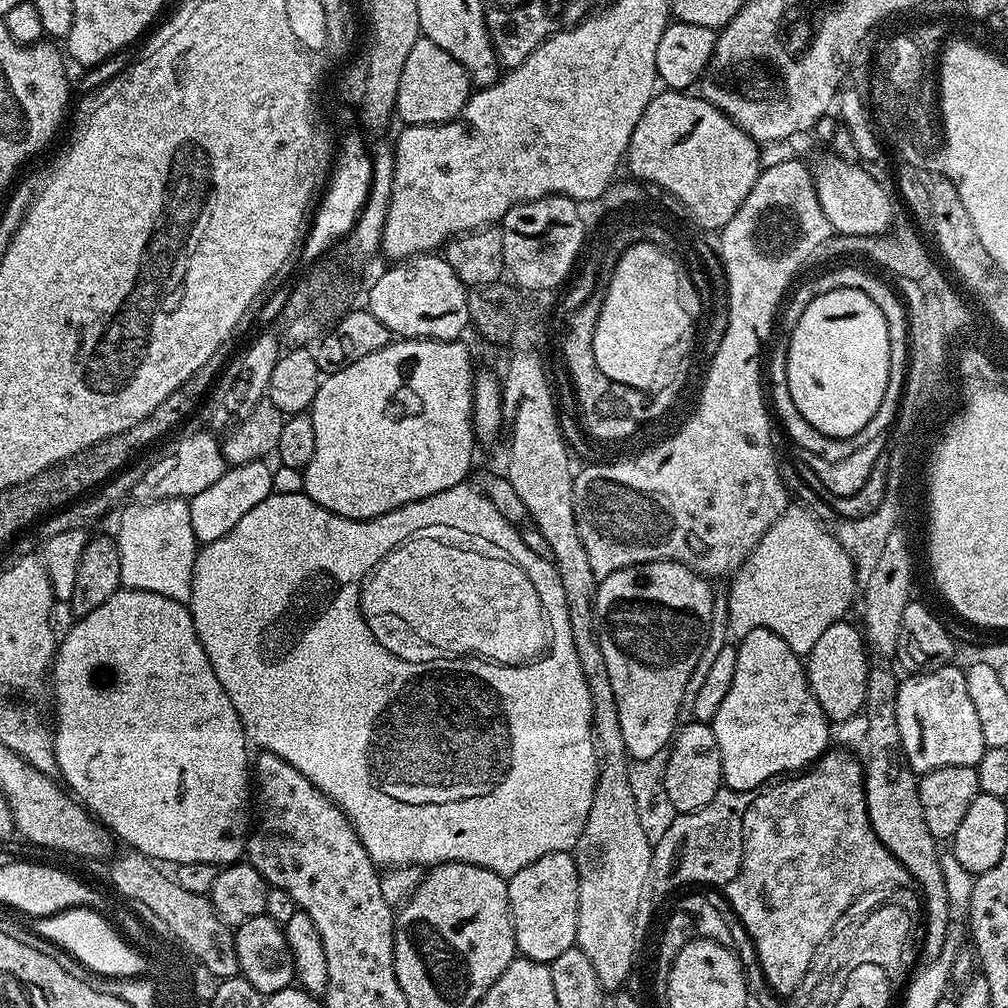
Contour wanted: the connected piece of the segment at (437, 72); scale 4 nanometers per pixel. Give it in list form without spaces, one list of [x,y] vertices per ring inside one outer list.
[[[421,39],[414,42],[410,55],[406,57],[406,66],[402,66],[402,82],[398,82],[398,98],[395,115],[401,125],[409,124],[445,124],[459,116],[472,95],[474,85],[468,78],[468,72],[442,46]]]

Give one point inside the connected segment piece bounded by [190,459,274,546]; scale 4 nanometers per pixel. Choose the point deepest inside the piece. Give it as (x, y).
(219, 508)

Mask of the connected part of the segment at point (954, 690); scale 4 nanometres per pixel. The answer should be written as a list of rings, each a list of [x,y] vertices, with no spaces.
[[[952,662],[941,664],[937,668],[927,671],[917,671],[908,674],[900,680],[898,690],[898,734],[902,734],[902,750],[906,750],[906,758],[917,774],[930,770],[942,770],[942,766],[970,766],[975,768],[976,763],[984,753],[984,739],[982,725],[978,723],[978,714],[974,710],[974,701],[966,691],[964,668],[955,668]]]

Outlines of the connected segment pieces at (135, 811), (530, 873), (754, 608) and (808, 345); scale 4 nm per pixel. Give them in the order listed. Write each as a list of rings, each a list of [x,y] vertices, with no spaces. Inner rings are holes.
[[[121,587],[119,592],[110,594],[110,598],[106,598],[106,602],[102,602],[102,606],[98,606],[98,610],[94,610],[90,614],[86,614],[75,621],[76,625],[68,632],[68,637],[61,639],[58,644],[56,659],[52,662],[50,669],[50,692],[54,697],[54,712],[60,715],[60,725],[55,725],[54,735],[52,737],[52,749],[54,750],[54,758],[60,775],[64,778],[63,783],[66,785],[67,791],[79,803],[83,804],[117,841],[125,840],[127,847],[133,852],[141,852],[143,856],[147,856],[153,862],[161,862],[165,860],[170,866],[177,866],[182,863],[202,862],[212,863],[217,866],[227,866],[235,864],[245,855],[246,845],[248,843],[248,834],[250,831],[250,756],[248,760],[248,748],[250,749],[250,741],[244,735],[244,727],[238,718],[238,710],[234,710],[234,702],[230,702],[230,694],[226,694],[226,690],[222,690],[222,682],[218,682],[218,674],[214,674],[214,666],[210,666],[210,658],[206,654],[206,650],[202,646],[202,642],[198,638],[198,634],[194,630],[194,622],[192,621],[192,613],[188,611],[187,603],[175,600],[174,598],[162,598],[162,594],[154,594],[146,590],[134,590],[133,588]]]
[[[551,852],[522,870],[518,870],[508,880],[508,901],[512,911],[512,925],[516,935],[516,951],[523,959],[549,965],[558,954],[570,950],[576,942],[578,930],[578,870],[572,852]]]
[[[789,506],[784,513],[774,522],[774,526],[770,526],[770,530],[766,530],[766,534],[762,534],[760,541],[754,546],[754,550],[744,559],[744,564],[731,577],[730,583],[732,588],[727,589],[729,598],[729,630],[733,637],[739,638],[755,632],[758,628],[765,628],[774,634],[778,634],[778,638],[782,638],[782,642],[786,642],[786,646],[790,646],[790,650],[794,650],[794,654],[801,658],[807,657],[810,650],[814,650],[814,642],[818,642],[818,637],[822,635],[829,626],[834,626],[842,619],[845,619],[844,613],[844,580],[852,580],[858,575],[857,565],[854,563],[849,551],[843,547],[841,542],[836,539],[831,531],[828,532],[823,523],[813,515],[807,507]]]
[[[835,288],[826,294],[818,294],[818,298],[814,298],[814,302],[810,302],[810,306],[806,306],[806,310],[802,310],[798,322],[790,330],[787,342],[786,378],[788,379],[790,398],[794,398],[794,406],[798,406],[798,414],[802,414],[802,418],[806,418],[806,422],[810,422],[810,426],[814,426],[814,430],[827,436],[833,436],[835,440],[849,440],[854,434],[858,434],[858,430],[862,430],[862,426],[866,426],[866,422],[870,422],[870,418],[874,418],[874,414],[882,402],[882,394],[886,394],[886,378],[890,374],[890,334],[886,330],[886,318],[882,318],[882,310],[878,310],[878,306],[874,306],[874,298],[866,298],[866,294],[862,294],[862,290],[857,288]]]

